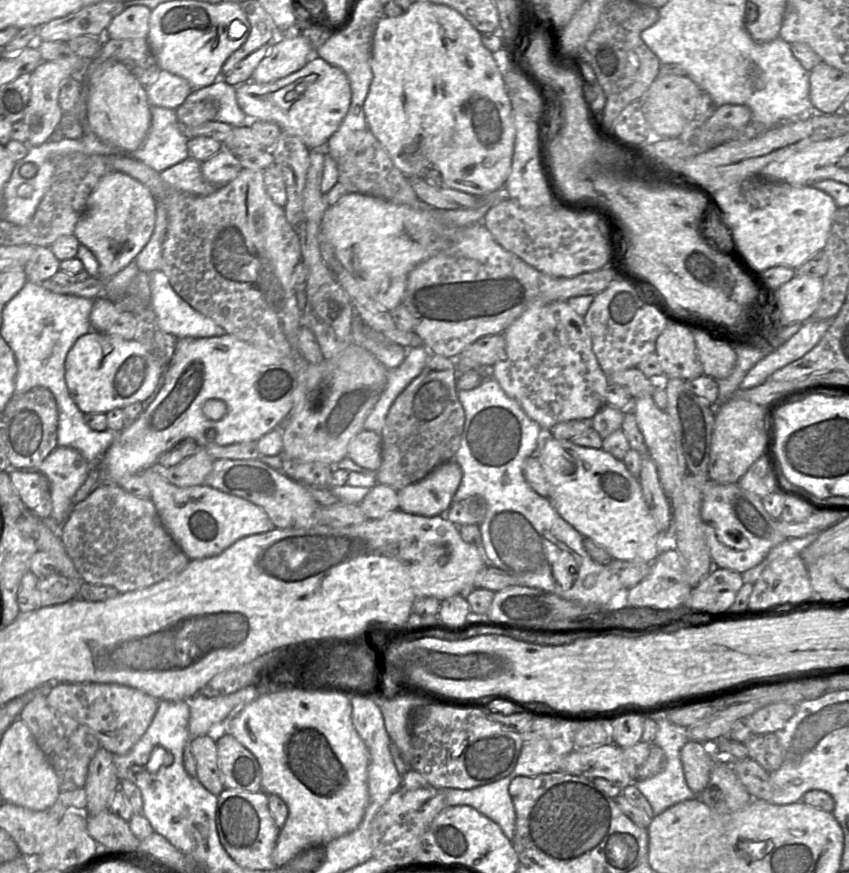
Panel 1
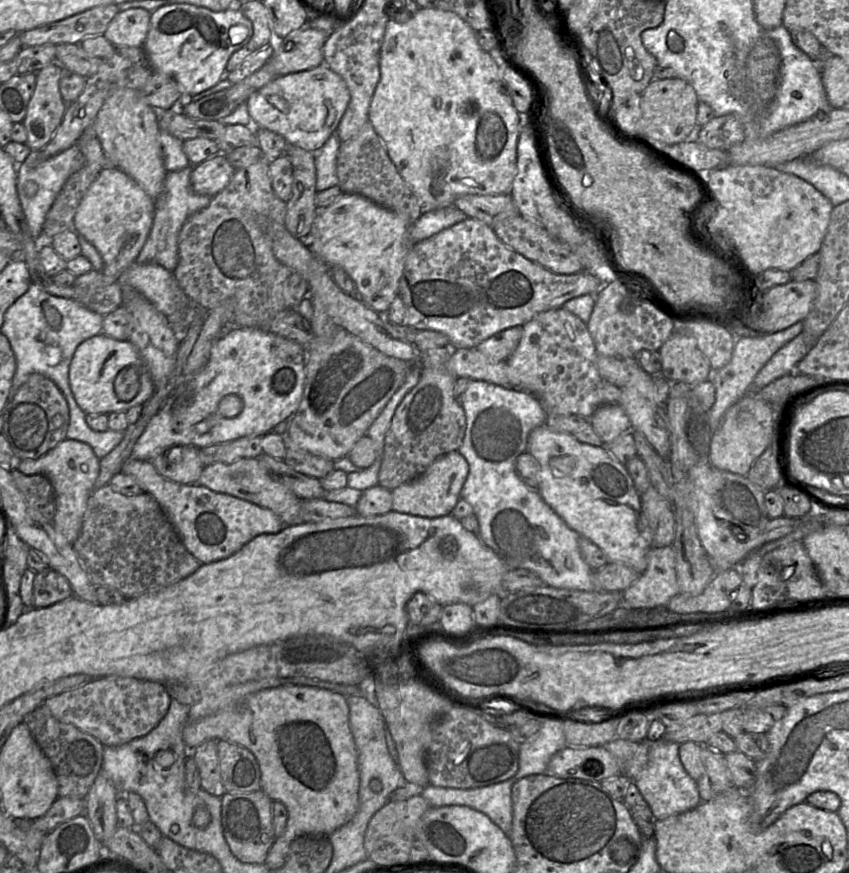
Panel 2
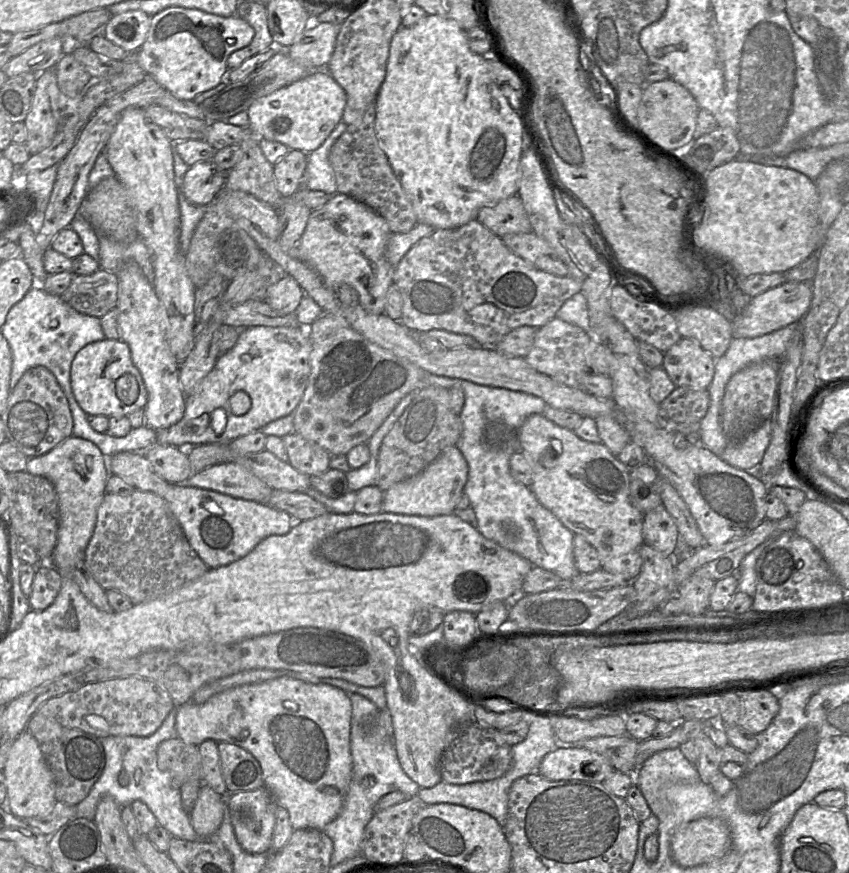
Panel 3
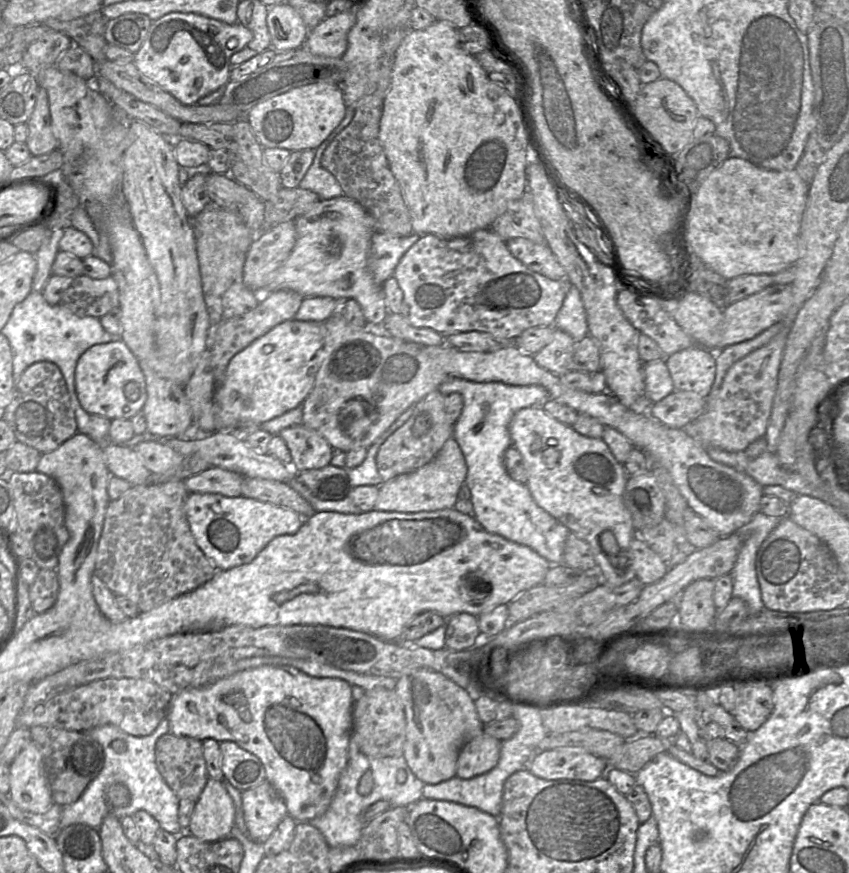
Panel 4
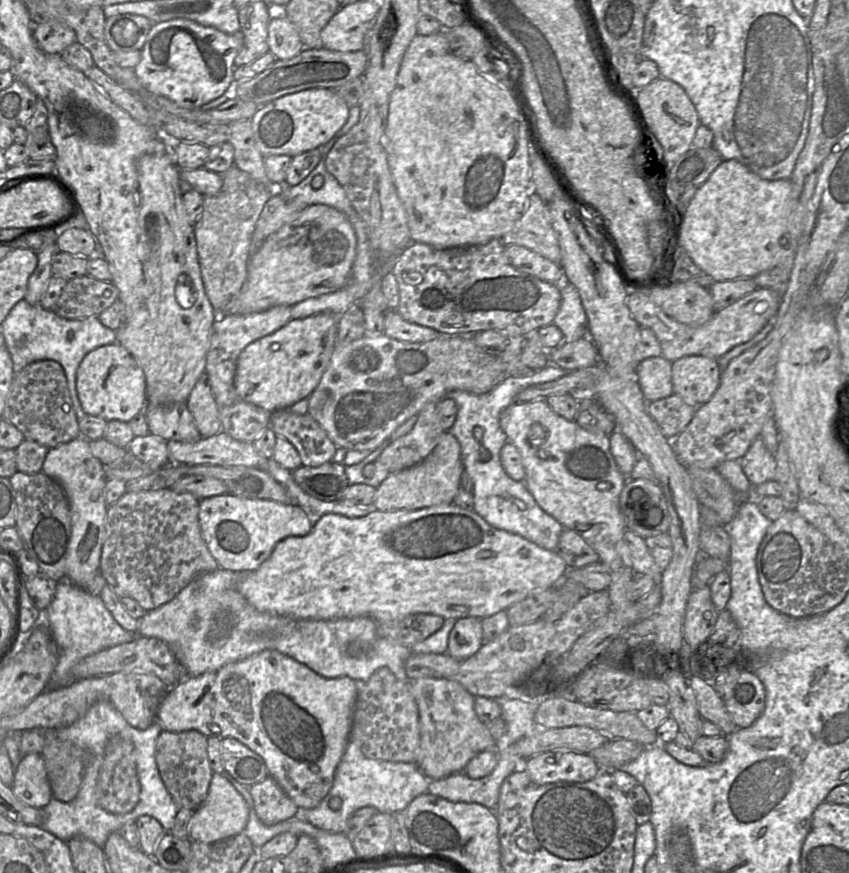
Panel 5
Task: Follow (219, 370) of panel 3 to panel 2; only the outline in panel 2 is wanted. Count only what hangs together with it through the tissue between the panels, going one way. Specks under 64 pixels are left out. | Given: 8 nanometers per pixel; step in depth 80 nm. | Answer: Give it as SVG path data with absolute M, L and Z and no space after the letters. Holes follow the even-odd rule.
M233 327L213 344L208 363L196 374L182 376L173 387L159 411L150 419L135 443L131 458L150 461L163 450L174 446L203 448L231 442L243 437L262 437L280 422L291 419L297 410L305 383L306 347L299 343L255 328ZM235 394L243 401L242 411L235 417L223 417L218 406L222 398Z

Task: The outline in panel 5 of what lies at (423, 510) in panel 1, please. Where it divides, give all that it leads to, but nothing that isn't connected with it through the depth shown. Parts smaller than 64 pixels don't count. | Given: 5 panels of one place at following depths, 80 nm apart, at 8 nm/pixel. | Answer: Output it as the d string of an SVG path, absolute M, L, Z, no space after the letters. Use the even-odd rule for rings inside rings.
M445 432L436 447L422 462L390 474L376 488L372 507L380 512L391 512L451 504L461 485L463 472L460 444L450 432Z

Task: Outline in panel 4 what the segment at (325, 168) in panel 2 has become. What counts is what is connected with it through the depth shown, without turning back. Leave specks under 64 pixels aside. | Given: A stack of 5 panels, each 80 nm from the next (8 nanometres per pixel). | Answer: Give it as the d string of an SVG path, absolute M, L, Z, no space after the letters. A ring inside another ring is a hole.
M346 108L345 115L339 125L315 149L313 162L297 188L310 190L316 193L321 200L328 200L343 195L343 191L333 174L322 167L321 158L328 145L351 122L353 116L354 109Z

